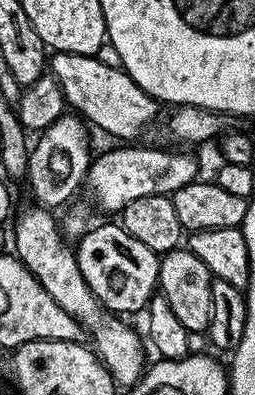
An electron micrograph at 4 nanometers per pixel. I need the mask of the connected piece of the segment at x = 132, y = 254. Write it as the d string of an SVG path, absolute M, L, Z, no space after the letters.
M120 223L90 227L89 231L76 241L75 251L79 270L87 286L91 286L95 298L99 298L102 306L114 314L137 312L140 308L142 311L158 291L158 253L143 246L143 242L139 242L139 238L122 228Z

